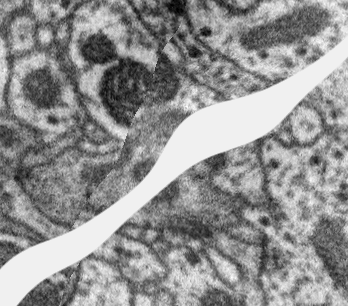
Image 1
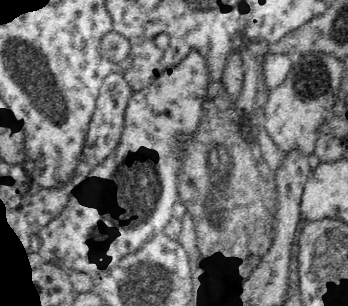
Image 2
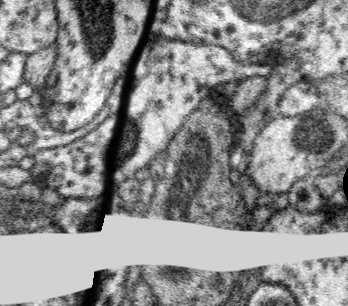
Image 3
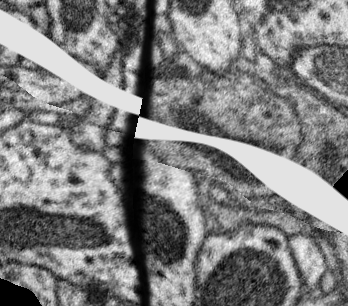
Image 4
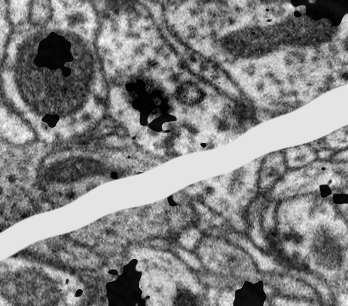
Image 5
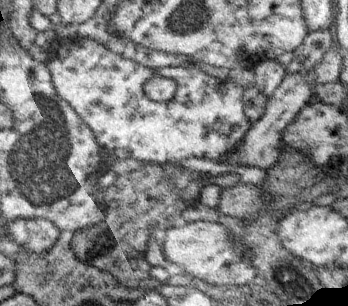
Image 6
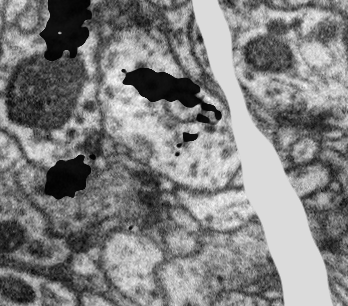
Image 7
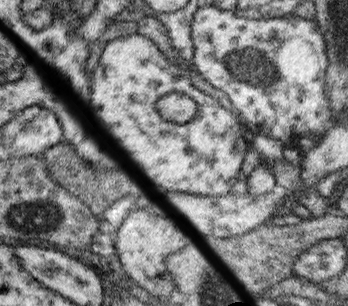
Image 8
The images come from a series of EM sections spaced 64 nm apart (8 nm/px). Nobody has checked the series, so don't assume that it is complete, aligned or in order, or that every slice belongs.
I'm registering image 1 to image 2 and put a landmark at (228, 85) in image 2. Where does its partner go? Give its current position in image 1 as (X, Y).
(233, 224)

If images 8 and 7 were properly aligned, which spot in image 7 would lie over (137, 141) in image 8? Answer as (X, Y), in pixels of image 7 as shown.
(143, 130)

